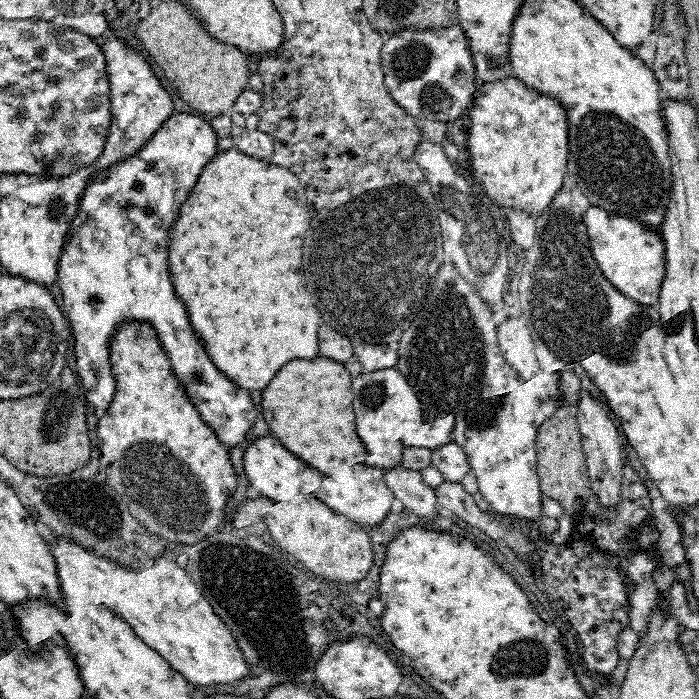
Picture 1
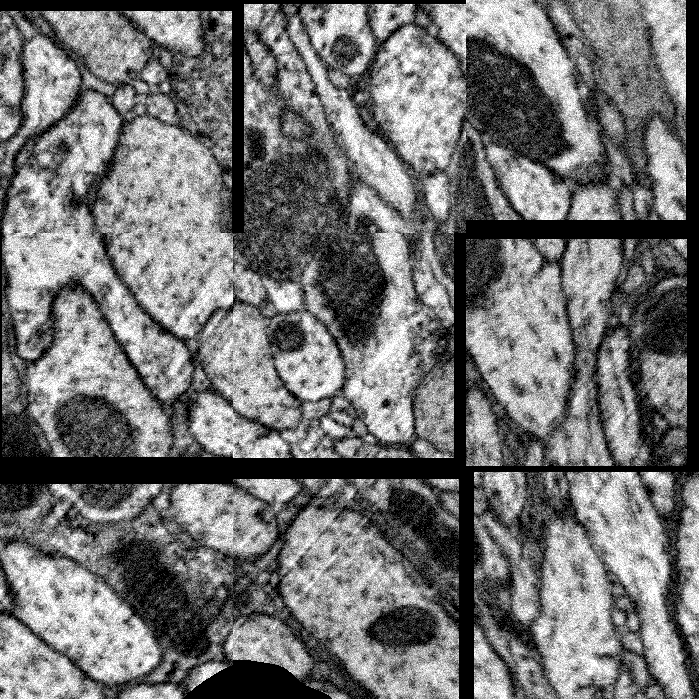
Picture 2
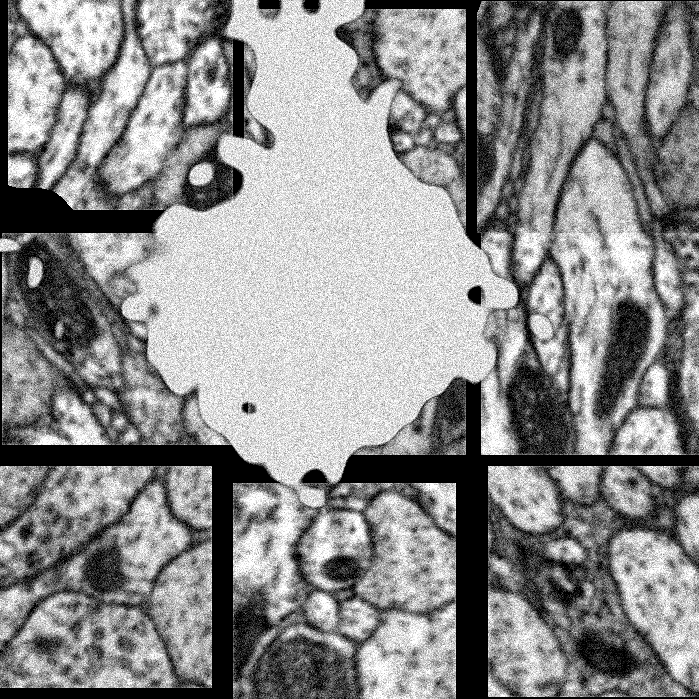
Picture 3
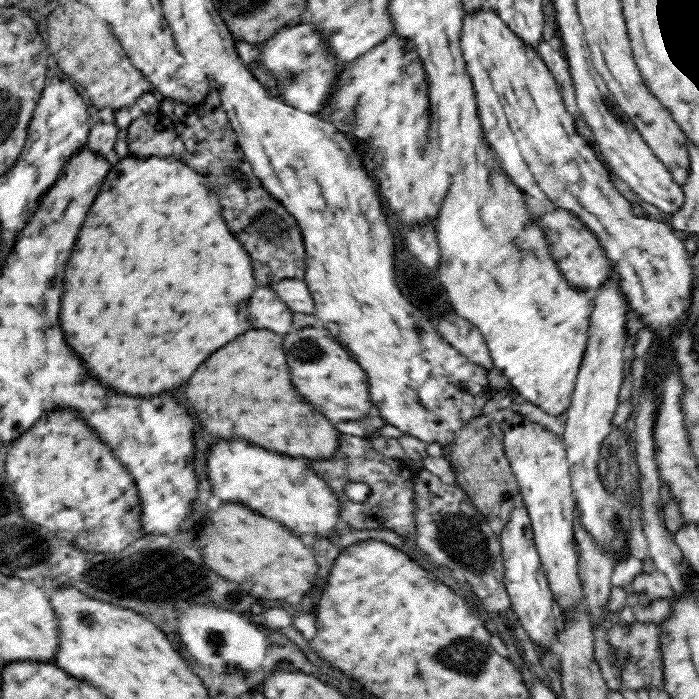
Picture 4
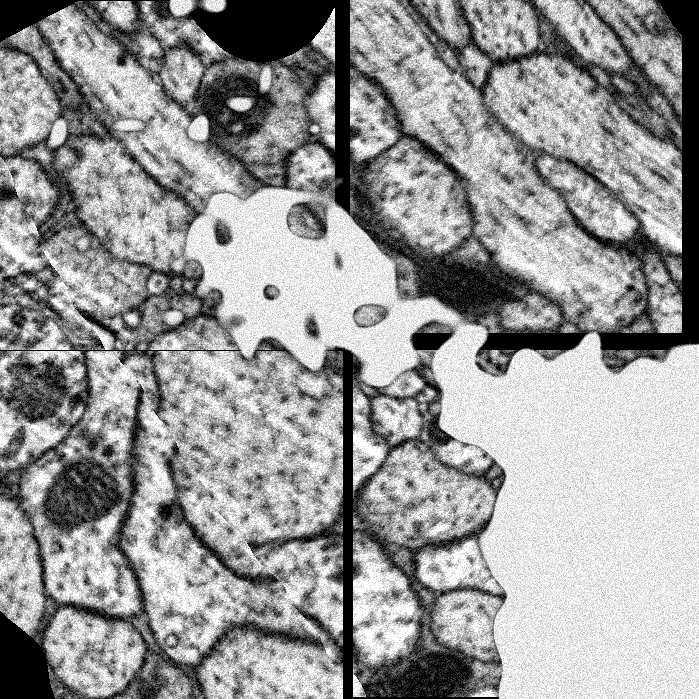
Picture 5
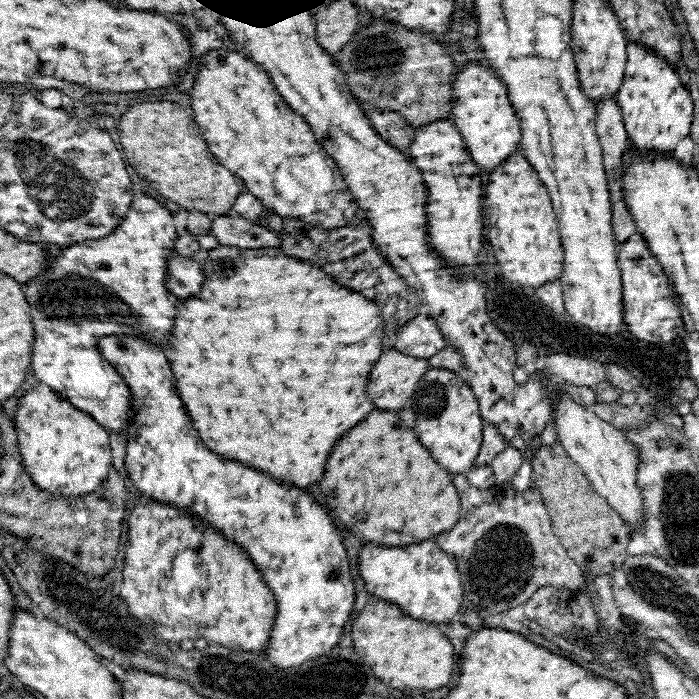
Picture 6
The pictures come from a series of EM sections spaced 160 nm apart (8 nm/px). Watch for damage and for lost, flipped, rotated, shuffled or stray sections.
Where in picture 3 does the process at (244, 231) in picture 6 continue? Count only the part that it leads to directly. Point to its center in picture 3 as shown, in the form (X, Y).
(402, 114)

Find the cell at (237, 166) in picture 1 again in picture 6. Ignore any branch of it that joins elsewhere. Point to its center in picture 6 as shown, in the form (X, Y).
(267, 375)

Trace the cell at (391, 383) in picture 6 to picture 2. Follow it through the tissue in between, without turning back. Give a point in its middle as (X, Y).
(248, 287)

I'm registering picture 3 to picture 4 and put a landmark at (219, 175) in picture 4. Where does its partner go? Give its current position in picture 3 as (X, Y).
(362, 42)

